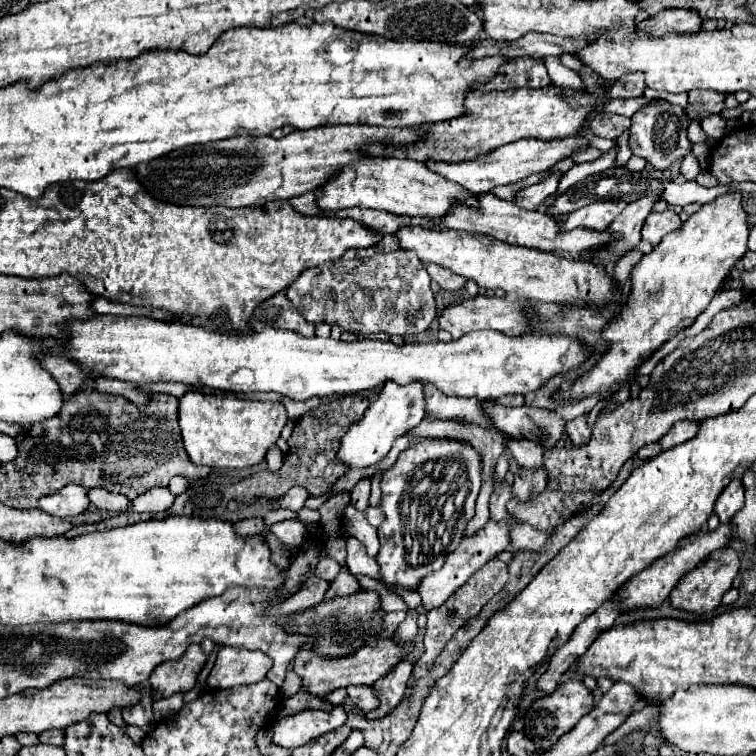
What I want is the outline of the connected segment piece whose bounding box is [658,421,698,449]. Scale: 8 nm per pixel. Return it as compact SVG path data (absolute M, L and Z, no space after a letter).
M678 421L660 441L658 445L662 449L672 449L688 439L692 439L696 435L696 429L698 429L698 423L692 423L692 421Z

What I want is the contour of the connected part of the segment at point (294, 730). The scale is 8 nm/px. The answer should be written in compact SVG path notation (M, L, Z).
M334 707L334 711L298 711L296 715L280 719L272 729L272 741L284 749L296 749L306 745L308 741L340 727L346 721L346 711L342 707Z

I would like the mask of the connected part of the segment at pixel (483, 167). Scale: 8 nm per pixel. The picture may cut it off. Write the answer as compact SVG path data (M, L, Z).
M572 135L572 137L564 137L564 139L556 139L556 141L536 141L536 139L524 139L524 141L514 141L508 145L502 145L500 149L494 149L486 155L478 155L470 161L458 161L458 163L450 163L450 161L434 161L428 159L426 165L428 169L436 171L438 175L442 175L444 179L462 185L468 193L488 193L490 189L494 189L496 185L508 185L508 183L516 183L532 173L540 173L548 167L552 167L556 161L570 157L574 151L586 147L588 141L580 135Z

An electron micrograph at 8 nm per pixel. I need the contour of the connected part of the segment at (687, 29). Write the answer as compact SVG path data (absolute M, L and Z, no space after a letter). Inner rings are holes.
M664 9L658 15L644 19L640 29L654 37L664 33L698 33L702 29L702 17L696 9Z

